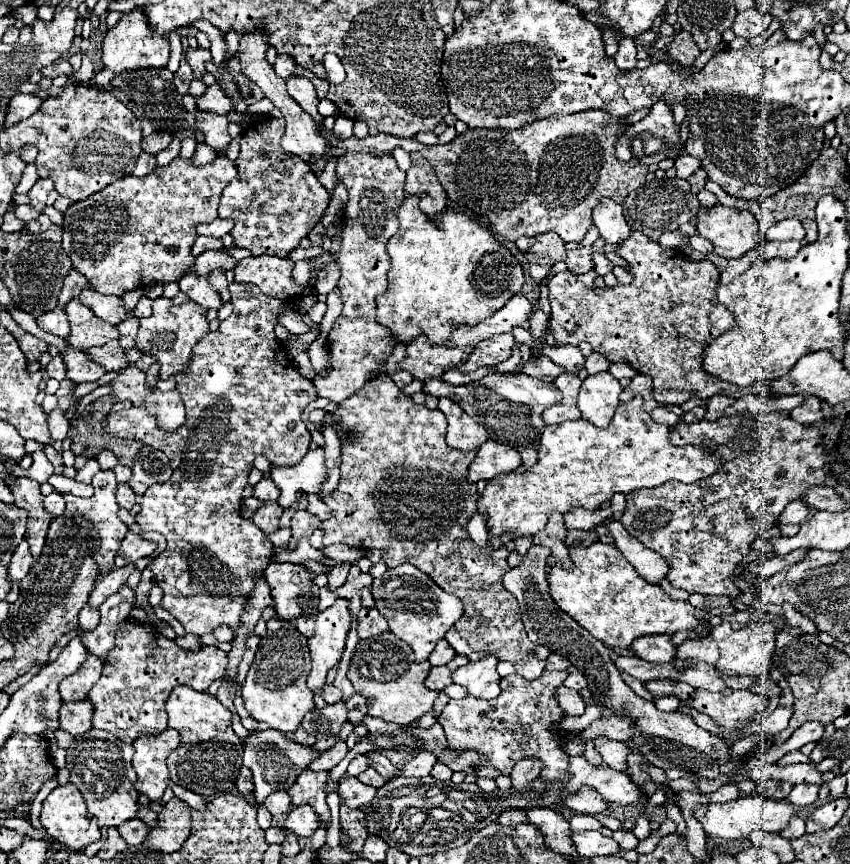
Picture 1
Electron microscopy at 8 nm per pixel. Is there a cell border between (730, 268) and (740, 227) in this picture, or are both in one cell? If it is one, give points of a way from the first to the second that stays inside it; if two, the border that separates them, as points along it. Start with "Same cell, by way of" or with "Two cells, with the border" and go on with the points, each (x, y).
Two cells, with the border (713, 251), (715, 252), (715, 254), (718, 254), (723, 258), (737, 259), (747, 254), (749, 250), (752, 250), (761, 241)

